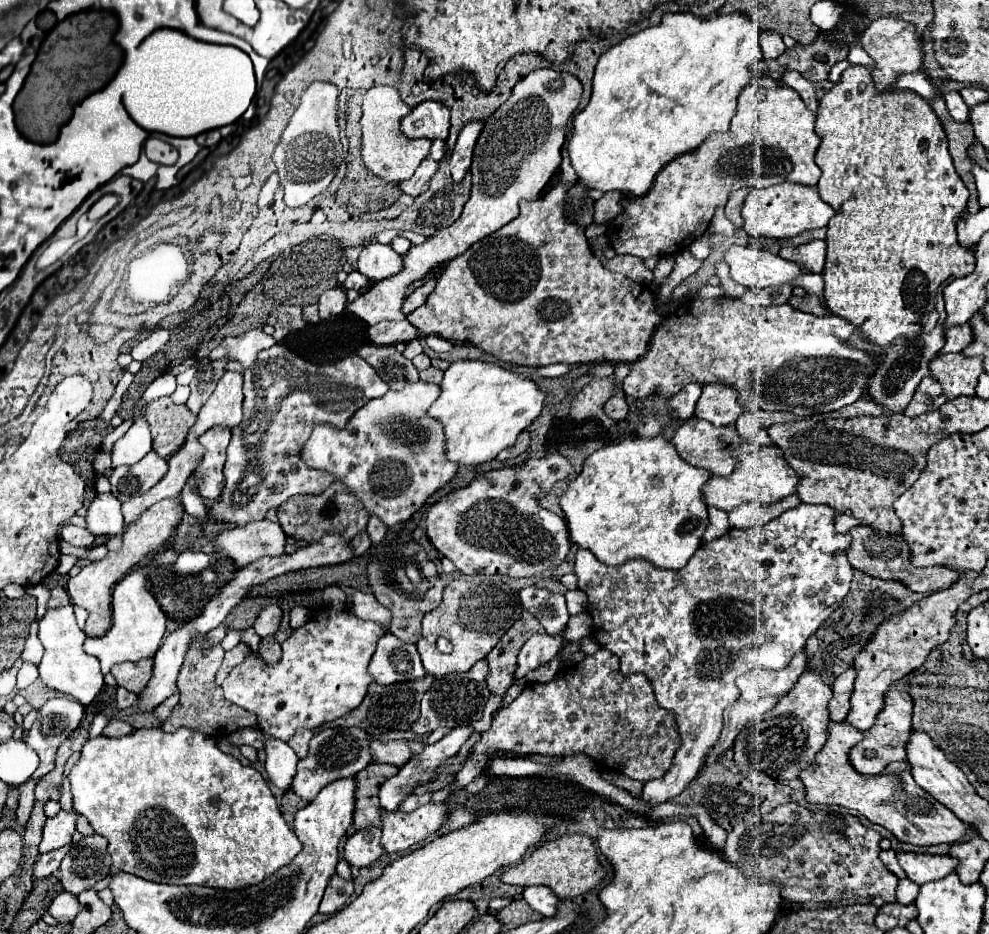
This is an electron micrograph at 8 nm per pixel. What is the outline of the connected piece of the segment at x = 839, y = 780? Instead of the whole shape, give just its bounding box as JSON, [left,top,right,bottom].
[800,720,970,846]

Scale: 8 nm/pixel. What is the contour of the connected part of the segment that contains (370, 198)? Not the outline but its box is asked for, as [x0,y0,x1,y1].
[336,90,402,214]

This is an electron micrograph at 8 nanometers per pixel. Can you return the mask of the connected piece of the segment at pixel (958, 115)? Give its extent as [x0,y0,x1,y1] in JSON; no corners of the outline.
[944,92,970,122]

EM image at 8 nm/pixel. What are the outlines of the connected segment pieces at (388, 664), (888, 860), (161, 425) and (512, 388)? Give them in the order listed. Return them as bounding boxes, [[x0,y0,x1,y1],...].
[[368,632,426,684],[880,850,906,878],[146,398,196,458],[428,360,546,466]]

